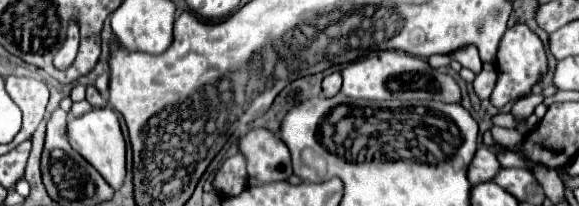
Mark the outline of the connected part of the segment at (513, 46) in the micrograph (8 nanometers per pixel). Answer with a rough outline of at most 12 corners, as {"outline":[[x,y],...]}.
{"outline":[[526,24],[506,30],[490,104],[528,96],[548,74],[546,44]]}

